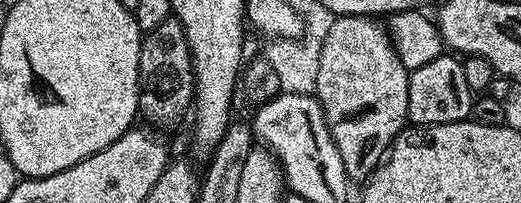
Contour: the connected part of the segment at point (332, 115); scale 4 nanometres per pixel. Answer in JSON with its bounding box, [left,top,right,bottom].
[314,16,410,182]

